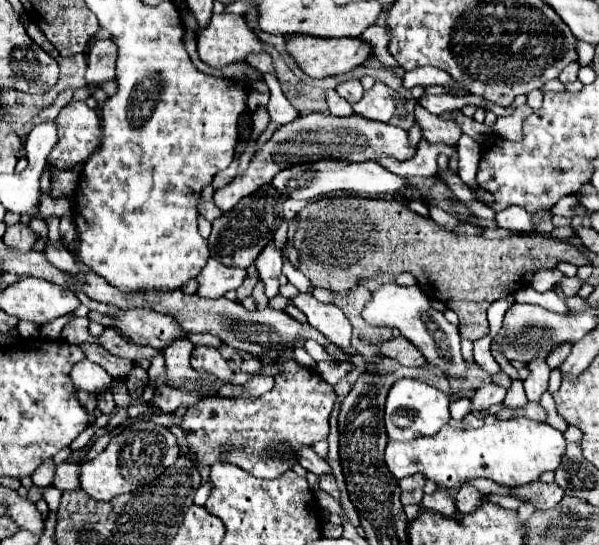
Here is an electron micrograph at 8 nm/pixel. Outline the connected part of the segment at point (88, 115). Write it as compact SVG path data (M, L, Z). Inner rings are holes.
M71 100L55 118L57 144L47 156L47 162L59 170L71 170L83 164L101 142L101 122L93 108L83 100Z

